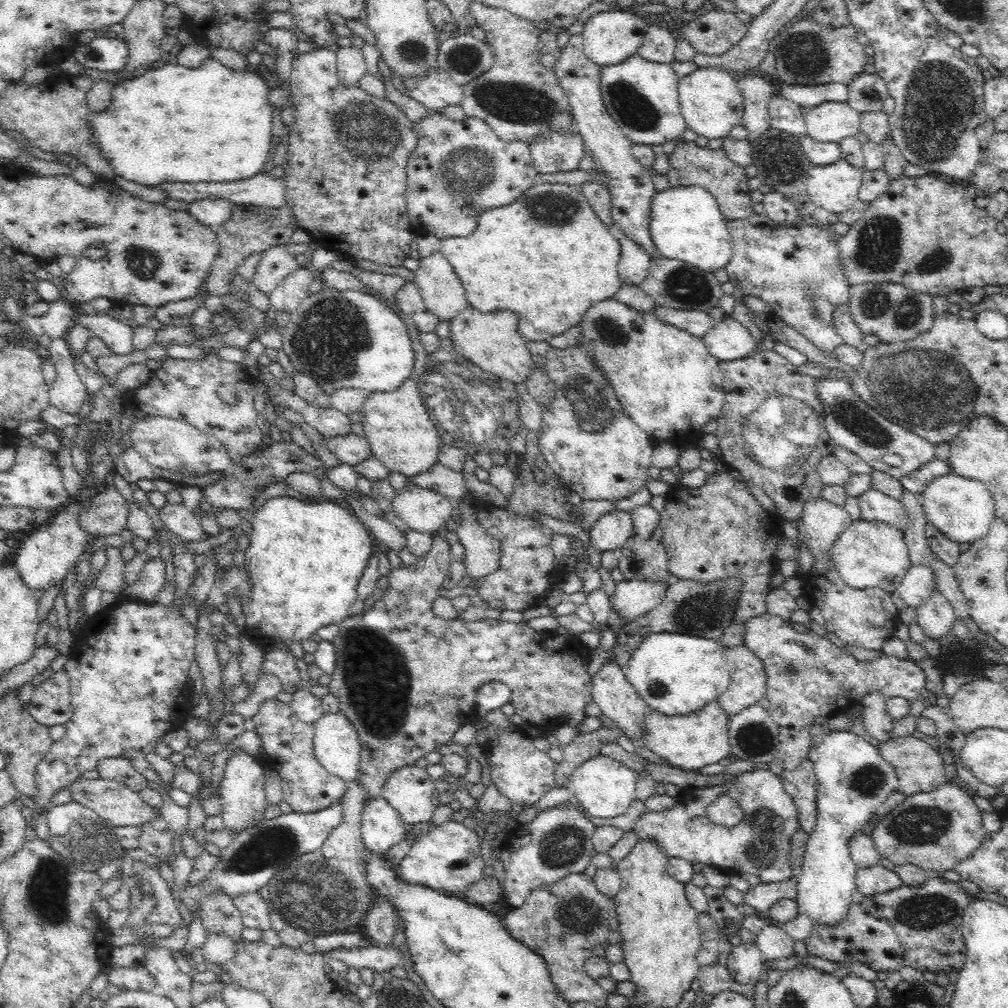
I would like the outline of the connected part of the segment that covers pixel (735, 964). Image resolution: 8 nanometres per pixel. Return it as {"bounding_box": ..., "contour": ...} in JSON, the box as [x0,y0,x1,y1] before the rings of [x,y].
{"bounding_box":[727,937,763,987],"contour":[[[752,937],[750,941],[742,940],[742,943],[732,946],[727,969],[740,987],[749,983],[754,986],[759,982],[763,959],[761,950]]]}

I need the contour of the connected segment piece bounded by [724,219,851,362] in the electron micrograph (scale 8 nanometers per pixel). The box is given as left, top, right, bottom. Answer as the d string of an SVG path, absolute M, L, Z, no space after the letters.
M748 219L727 220L727 230L733 241L732 259L724 266L729 281L736 287L736 293L760 298L770 307L773 316L794 327L808 342L820 350L820 353L833 362L838 362L834 350L844 344L843 338L832 324L832 310L840 304L847 303L850 297L848 282L844 279L839 264L837 248L838 235L829 230L827 224L819 226L801 224L797 227L754 226Z

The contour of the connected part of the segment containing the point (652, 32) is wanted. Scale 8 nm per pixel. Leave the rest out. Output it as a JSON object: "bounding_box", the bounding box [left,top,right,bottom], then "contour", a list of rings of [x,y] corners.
{"bounding_box":[636,24,676,64],"contour":[[[650,24],[640,46],[636,48],[636,53],[644,57],[644,60],[671,64],[674,61],[676,41],[670,30]]]}

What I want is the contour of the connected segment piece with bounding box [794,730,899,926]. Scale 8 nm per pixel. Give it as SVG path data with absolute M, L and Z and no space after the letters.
M851 730L827 732L817 747L818 760L813 763L817 779L817 821L808 838L803 865L796 880L798 915L804 915L814 925L837 925L847 916L850 896L857 888L857 866L848 849L849 839L859 831L876 809L899 786L893 767L883 760L877 748Z

